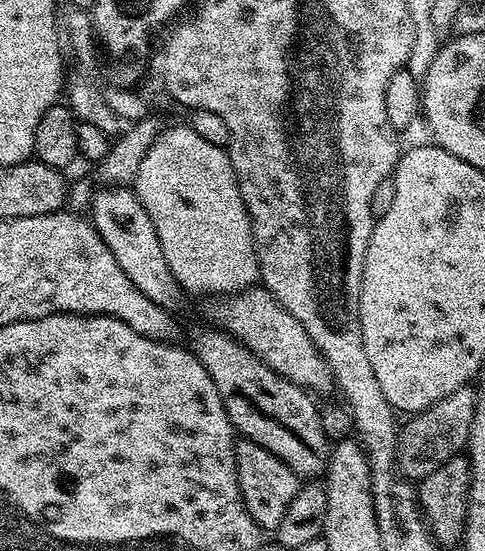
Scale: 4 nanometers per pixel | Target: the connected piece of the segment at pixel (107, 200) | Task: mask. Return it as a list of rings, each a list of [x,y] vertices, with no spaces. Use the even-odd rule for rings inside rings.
[[[104,185],[99,189],[101,191],[97,195],[95,192],[90,199],[90,222],[102,237],[106,249],[114,253],[114,261],[118,261],[122,273],[130,277],[134,289],[150,297],[154,305],[158,305],[169,315],[180,317],[188,307],[189,296],[174,273],[170,273],[170,265],[166,265],[166,253],[162,253],[162,241],[158,241],[158,233],[154,229],[154,221],[150,221],[150,213],[146,213],[142,201],[131,186]]]

